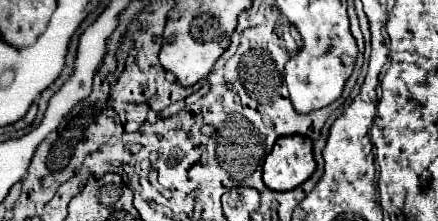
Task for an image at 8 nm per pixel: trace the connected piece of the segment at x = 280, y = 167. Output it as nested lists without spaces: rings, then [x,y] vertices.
[[[281,136],[263,164],[263,182],[271,190],[293,190],[315,172],[311,140],[307,136]]]

